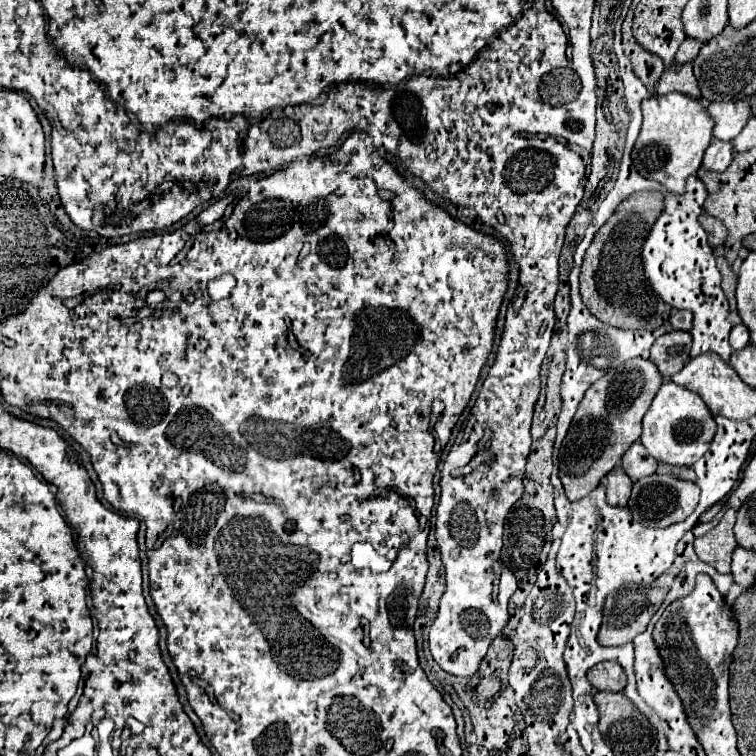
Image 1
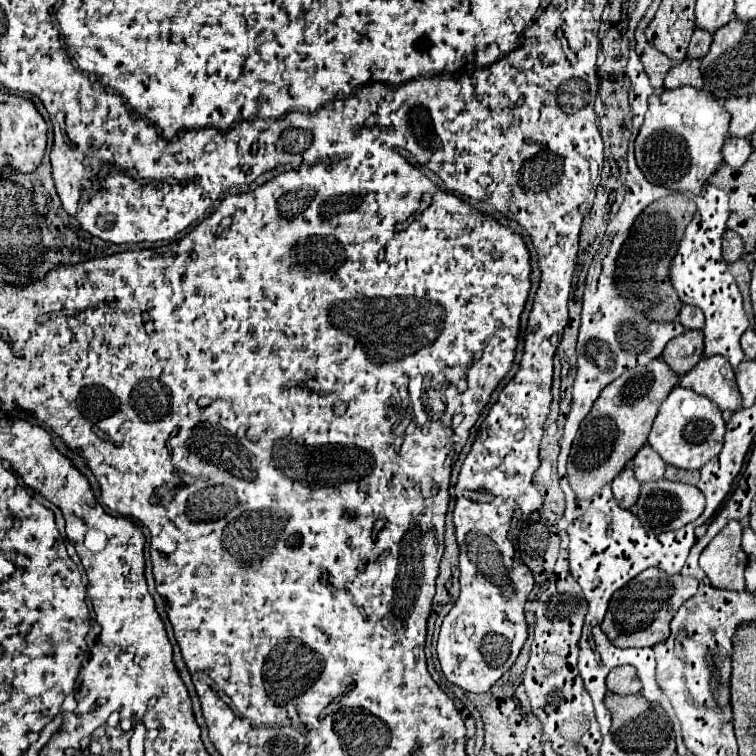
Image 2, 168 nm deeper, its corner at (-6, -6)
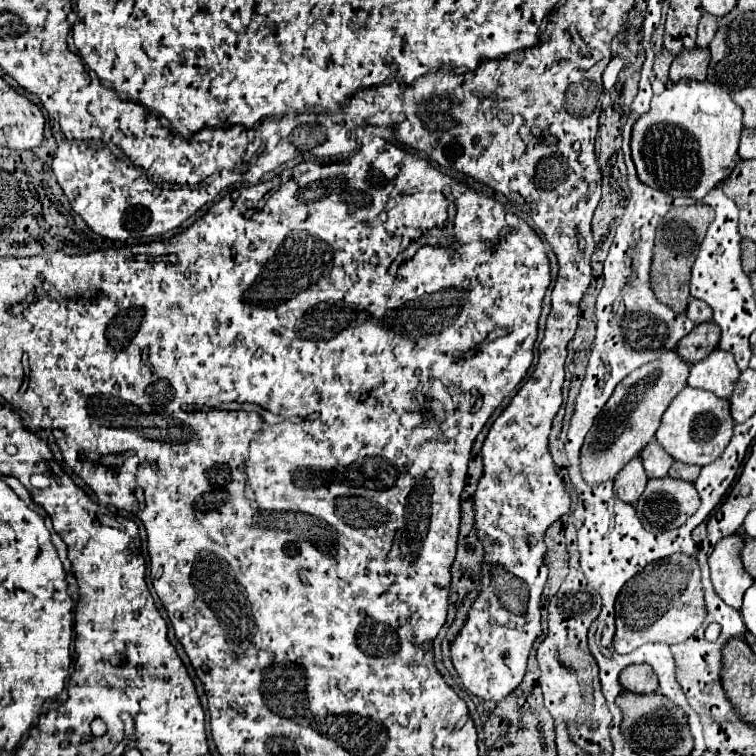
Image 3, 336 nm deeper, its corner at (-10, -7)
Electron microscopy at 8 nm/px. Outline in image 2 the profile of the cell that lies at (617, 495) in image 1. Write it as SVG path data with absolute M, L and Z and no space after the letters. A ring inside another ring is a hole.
M626 466L614 480L612 480L612 492L616 502L622 508L630 508L636 504L638 494L640 494L640 482L636 480L634 472L630 466Z

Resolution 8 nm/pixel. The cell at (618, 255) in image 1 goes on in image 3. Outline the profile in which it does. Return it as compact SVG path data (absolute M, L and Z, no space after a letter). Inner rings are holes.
M694 203L688 207L674 207L666 213L662 223L656 229L656 241L654 241L654 255L650 265L650 287L654 295L658 295L658 301L674 309L676 313L684 313L688 305L688 283L690 283L690 267L696 259L698 245L702 243L708 225L714 219L714 209L704 203Z

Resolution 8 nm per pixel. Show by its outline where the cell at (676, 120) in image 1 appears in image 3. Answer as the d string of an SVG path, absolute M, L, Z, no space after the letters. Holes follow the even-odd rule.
M682 79L664 89L664 93L652 97L650 111L642 115L632 129L632 159L638 171L638 177L672 197L694 197L702 199L710 189L714 189L720 181L724 181L736 161L738 161L738 139L742 131L742 109L732 101L730 93L722 87L708 81L690 81Z

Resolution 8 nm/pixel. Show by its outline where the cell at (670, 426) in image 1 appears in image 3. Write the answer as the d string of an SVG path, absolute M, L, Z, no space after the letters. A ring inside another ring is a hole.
M684 387L666 409L662 417L662 425L656 431L656 441L676 461L704 467L716 461L722 455L722 451L728 447L732 437L732 427L734 427L734 419L730 415L728 401L722 401L720 397L704 389Z

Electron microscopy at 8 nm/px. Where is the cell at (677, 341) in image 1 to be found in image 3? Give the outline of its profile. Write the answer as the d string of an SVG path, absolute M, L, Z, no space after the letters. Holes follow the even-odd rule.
M714 321L700 323L684 339L680 339L676 353L682 357L682 361L694 365L716 349L718 339L720 339L720 327Z

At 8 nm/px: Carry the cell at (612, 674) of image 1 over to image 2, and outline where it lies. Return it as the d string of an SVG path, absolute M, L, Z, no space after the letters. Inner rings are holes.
M618 666L614 670L610 670L608 678L606 678L608 690L612 690L614 694L638 694L642 690L642 682L636 674L634 666Z

